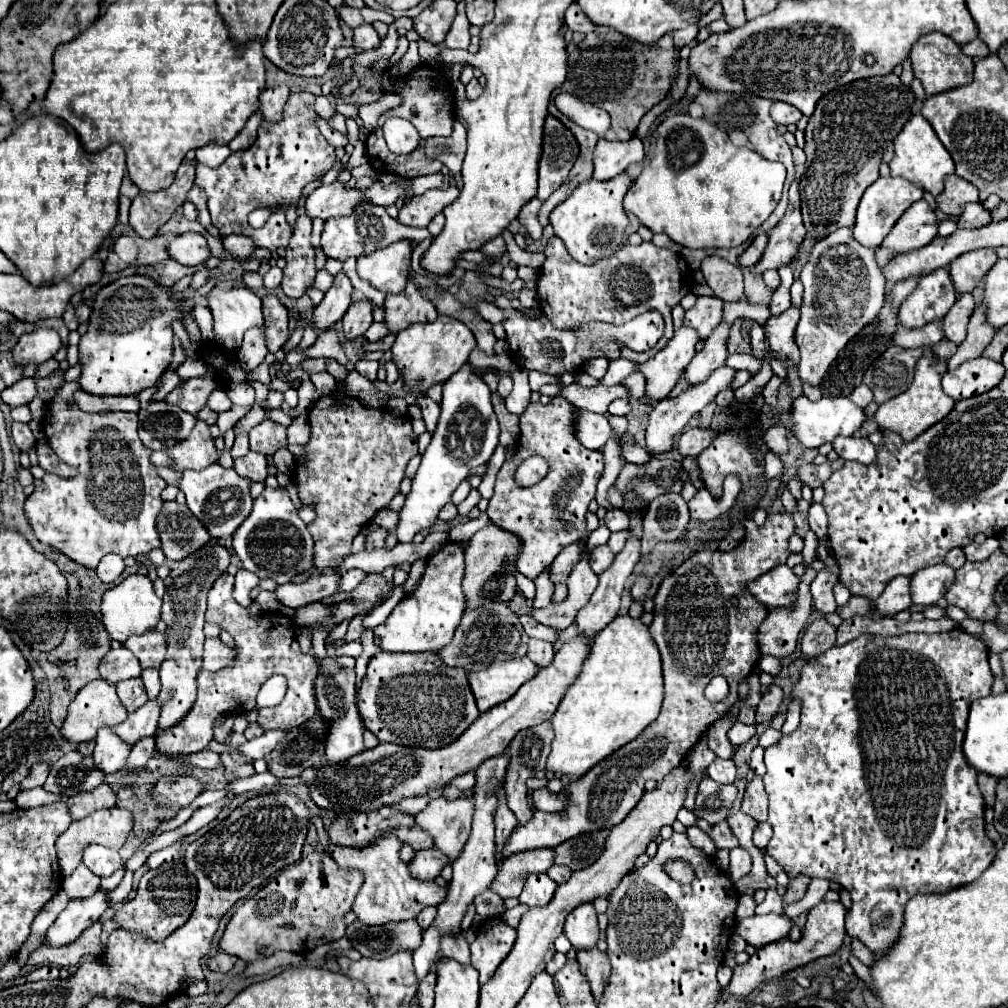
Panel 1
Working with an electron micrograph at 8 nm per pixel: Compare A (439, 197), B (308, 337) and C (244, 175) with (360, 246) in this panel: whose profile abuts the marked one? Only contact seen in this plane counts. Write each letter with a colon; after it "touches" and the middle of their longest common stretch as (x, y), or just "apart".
A: touches (409, 225)
B: apart
C: apart

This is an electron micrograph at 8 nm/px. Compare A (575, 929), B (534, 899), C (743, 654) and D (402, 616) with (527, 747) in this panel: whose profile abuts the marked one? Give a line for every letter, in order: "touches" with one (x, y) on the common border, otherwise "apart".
A: apart
B: apart
C: touches (527, 822)
D: apart

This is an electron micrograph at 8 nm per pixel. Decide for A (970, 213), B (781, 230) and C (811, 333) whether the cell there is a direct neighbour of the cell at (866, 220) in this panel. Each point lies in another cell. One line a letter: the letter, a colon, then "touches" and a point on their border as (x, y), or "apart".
A: apart
B: apart
C: touches (860, 242)

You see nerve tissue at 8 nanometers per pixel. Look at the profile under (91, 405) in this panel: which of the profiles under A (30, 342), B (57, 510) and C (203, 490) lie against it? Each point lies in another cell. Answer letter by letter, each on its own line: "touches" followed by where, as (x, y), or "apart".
A: apart
B: touches (100, 412)
C: apart

